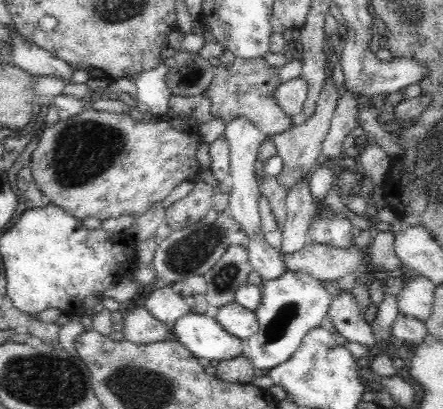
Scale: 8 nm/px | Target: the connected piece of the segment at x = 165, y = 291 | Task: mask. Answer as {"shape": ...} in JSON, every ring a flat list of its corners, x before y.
{"shape":[[168,285,153,291,144,306,159,322,171,327,183,315,190,312,185,299,174,286]]}

